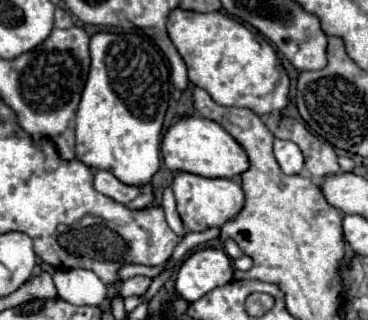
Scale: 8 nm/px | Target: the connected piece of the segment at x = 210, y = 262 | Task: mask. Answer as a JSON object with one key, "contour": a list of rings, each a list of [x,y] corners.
{"contour":[[[201,249],[189,255],[179,267],[175,289],[183,299],[195,303],[211,289],[229,281],[233,281],[233,267],[225,251]]]}

